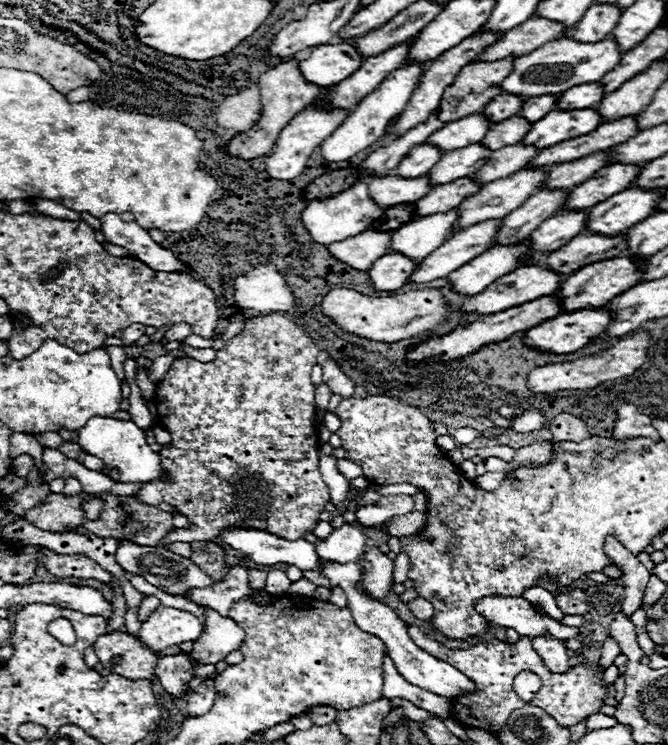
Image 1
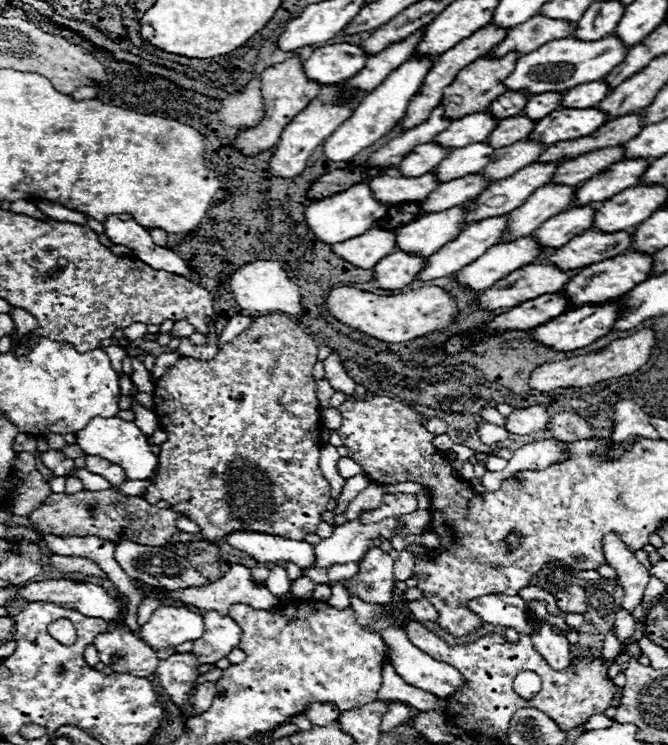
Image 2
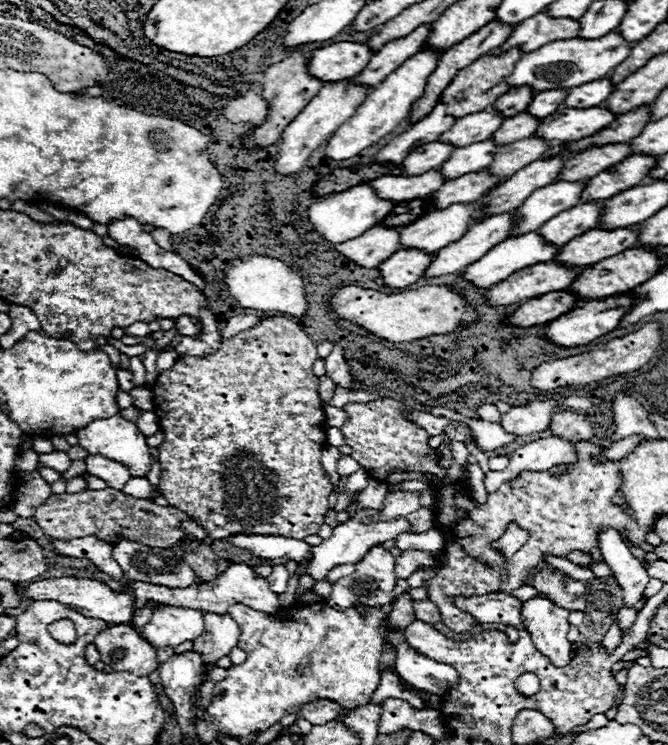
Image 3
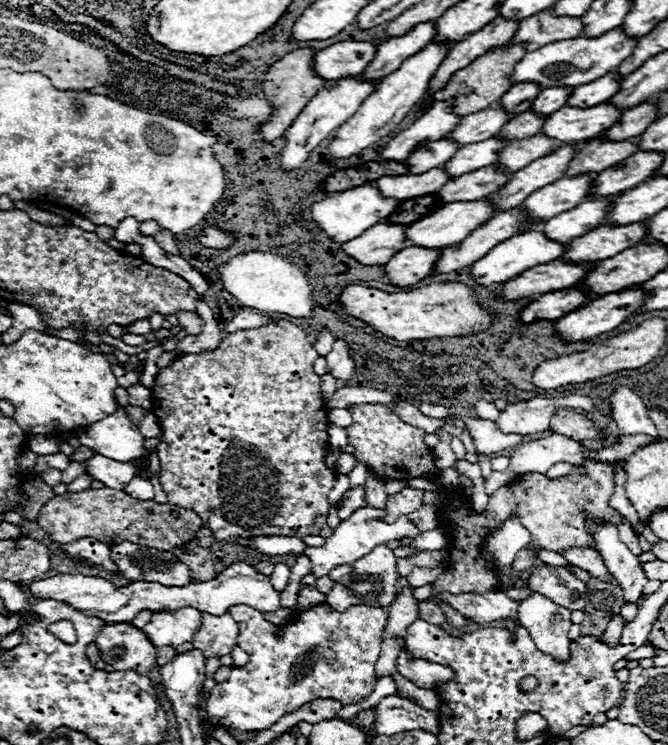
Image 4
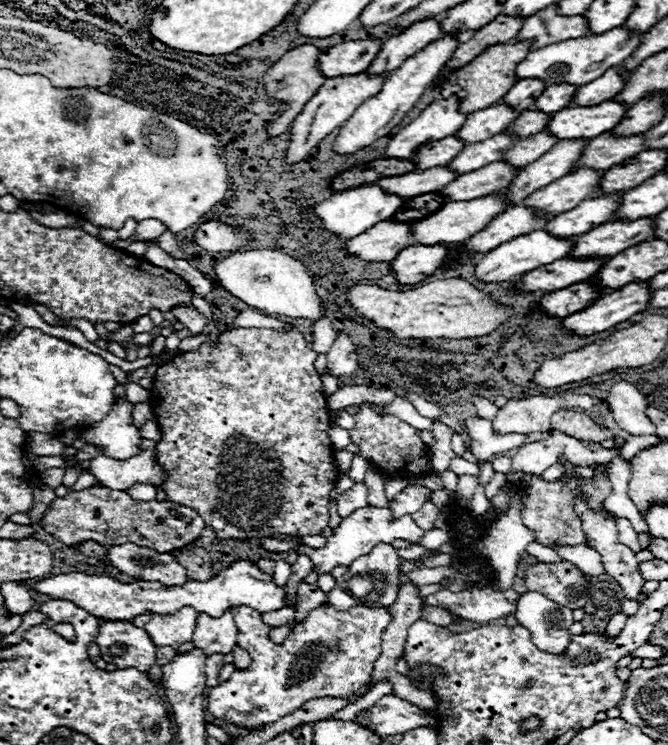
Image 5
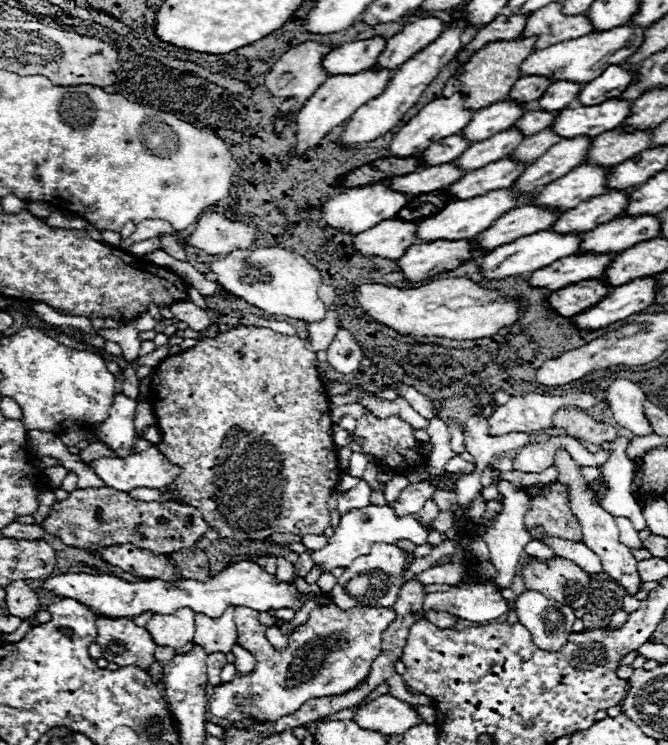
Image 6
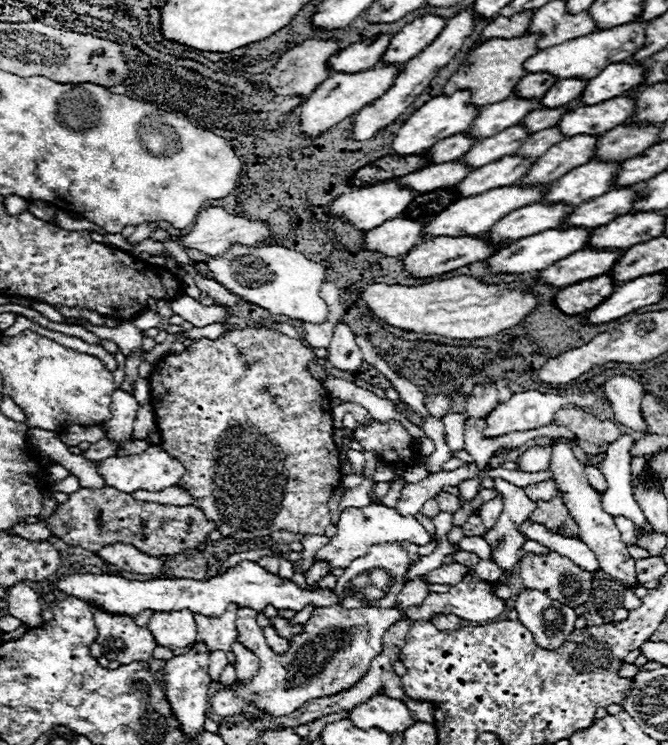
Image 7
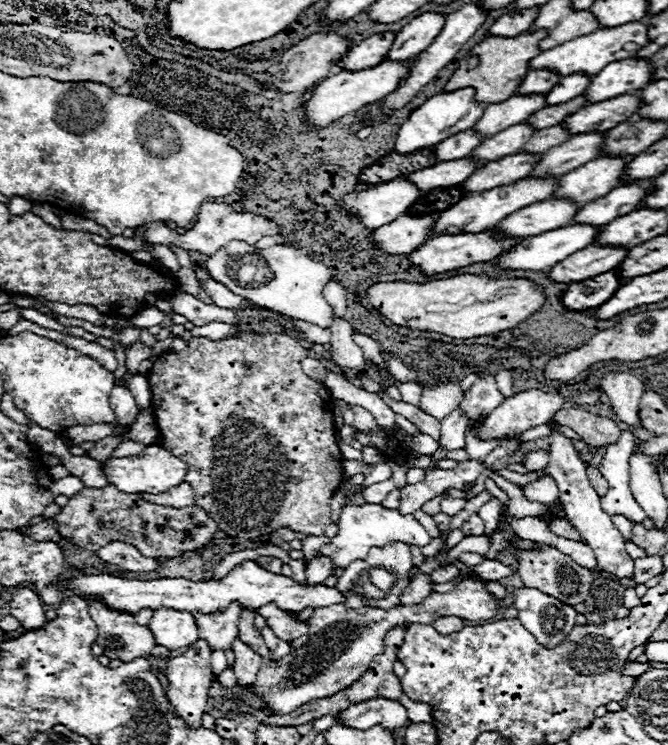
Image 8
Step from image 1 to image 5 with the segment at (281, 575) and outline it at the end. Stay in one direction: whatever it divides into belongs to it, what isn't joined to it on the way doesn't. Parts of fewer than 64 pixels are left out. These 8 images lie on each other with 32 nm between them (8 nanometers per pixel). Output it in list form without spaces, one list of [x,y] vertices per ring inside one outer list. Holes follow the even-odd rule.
[[[285,560],[276,562],[275,571],[273,573],[273,581],[277,586],[284,586],[288,582],[292,573],[291,565]]]

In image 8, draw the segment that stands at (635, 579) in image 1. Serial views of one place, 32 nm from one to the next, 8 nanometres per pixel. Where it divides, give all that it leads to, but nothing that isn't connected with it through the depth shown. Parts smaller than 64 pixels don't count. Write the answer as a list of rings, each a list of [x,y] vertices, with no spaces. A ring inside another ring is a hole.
[[[562,434],[550,436],[550,466],[544,472],[556,480],[558,490],[560,490],[560,500],[566,508],[566,514],[568,514],[570,522],[582,534],[584,542],[594,550],[596,560],[598,560],[598,568],[616,576],[616,578],[632,580],[634,578],[634,560],[628,556],[622,534],[612,524],[610,514],[606,514],[600,508],[600,496],[590,486],[590,482],[586,478],[586,464],[578,458],[570,438],[566,438]]]

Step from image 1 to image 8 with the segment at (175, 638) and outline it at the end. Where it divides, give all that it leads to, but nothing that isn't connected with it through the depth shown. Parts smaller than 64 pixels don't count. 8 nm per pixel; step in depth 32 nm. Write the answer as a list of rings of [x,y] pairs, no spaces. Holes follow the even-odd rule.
[[[158,608],[148,624],[150,632],[154,634],[154,640],[160,646],[166,646],[168,650],[176,650],[188,644],[194,644],[198,640],[198,628],[194,622],[192,612],[178,612],[178,610],[166,610]]]

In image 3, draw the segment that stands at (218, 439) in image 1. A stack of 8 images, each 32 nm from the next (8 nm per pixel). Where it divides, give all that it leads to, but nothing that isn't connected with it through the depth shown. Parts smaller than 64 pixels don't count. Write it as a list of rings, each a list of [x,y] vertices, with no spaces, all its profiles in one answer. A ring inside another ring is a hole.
[[[266,316],[254,328],[248,328],[234,338],[220,344],[218,352],[208,358],[182,356],[176,364],[164,370],[152,388],[154,394],[154,412],[158,424],[166,436],[166,442],[158,446],[160,450],[160,494],[168,500],[170,506],[184,510],[206,530],[208,538],[224,540],[230,534],[282,534],[286,538],[306,538],[318,534],[320,524],[324,524],[324,514],[328,512],[328,496],[332,492],[332,482],[320,466],[320,452],[326,446],[324,438],[324,410],[318,398],[318,378],[312,374],[312,366],[318,360],[314,342],[304,334],[304,330],[284,316]]]

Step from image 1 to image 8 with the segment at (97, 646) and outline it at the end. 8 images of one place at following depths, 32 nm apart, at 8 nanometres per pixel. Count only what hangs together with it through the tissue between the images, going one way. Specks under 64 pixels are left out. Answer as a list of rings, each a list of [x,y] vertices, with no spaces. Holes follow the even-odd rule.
[[[90,598],[88,610],[100,634],[100,646],[110,660],[130,662],[134,658],[148,658],[156,646],[152,632],[146,626],[138,626],[132,614],[114,612],[100,600]]]

